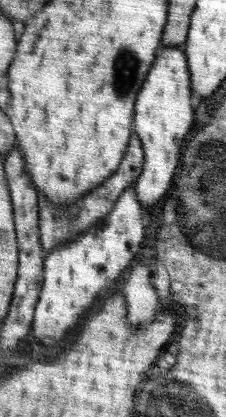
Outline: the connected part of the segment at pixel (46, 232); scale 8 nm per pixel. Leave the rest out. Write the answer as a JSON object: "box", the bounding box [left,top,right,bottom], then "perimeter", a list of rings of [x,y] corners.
{"box":[39,132,144,253],"perimeter":[[[132,132],[132,134],[131,150],[127,150],[127,162],[123,162],[123,166],[119,166],[119,170],[111,178],[107,178],[107,182],[103,186],[99,186],[99,190],[92,190],[87,198],[79,200],[77,206],[69,206],[69,208],[59,210],[59,208],[51,206],[43,196],[39,198],[39,206],[43,206],[43,214],[40,214],[41,243],[42,249],[47,253],[65,242],[70,242],[71,238],[77,238],[80,234],[86,233],[87,229],[100,222],[102,218],[109,216],[111,209],[114,209],[115,203],[118,202],[118,198],[134,180],[138,179],[144,163],[144,150],[136,132]]]}

